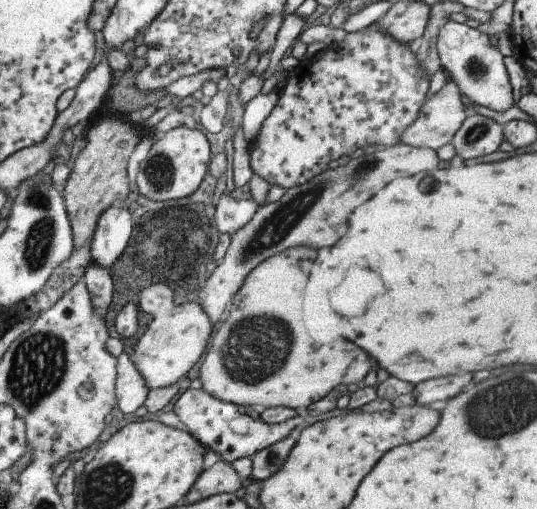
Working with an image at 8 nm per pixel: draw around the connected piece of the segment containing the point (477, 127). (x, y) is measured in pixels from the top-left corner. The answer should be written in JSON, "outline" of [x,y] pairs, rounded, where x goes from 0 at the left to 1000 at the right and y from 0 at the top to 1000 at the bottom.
{"outline":[[[873,220],[840,281],[860,312],[886,312],[927,297],[937,273],[935,246],[896,224]]]}

